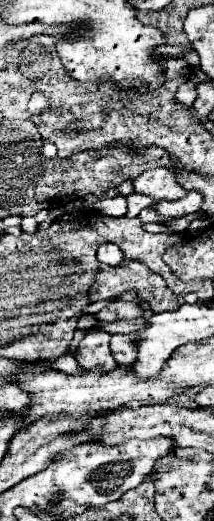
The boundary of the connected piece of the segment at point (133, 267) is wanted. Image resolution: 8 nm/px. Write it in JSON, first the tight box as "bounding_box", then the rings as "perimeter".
{"bounding_box":[89,259,179,313],"perimeter":[[[127,259],[123,261],[119,267],[111,267],[111,265],[99,265],[99,273],[97,273],[97,279],[89,291],[89,299],[91,301],[99,301],[99,299],[111,299],[123,291],[129,291],[129,289],[135,289],[137,295],[149,303],[149,307],[153,309],[153,313],[159,313],[159,311],[171,311],[175,307],[179,307],[179,301],[177,301],[177,295],[165,285],[163,277],[149,271],[149,267],[141,261],[135,261],[135,259]]]}

